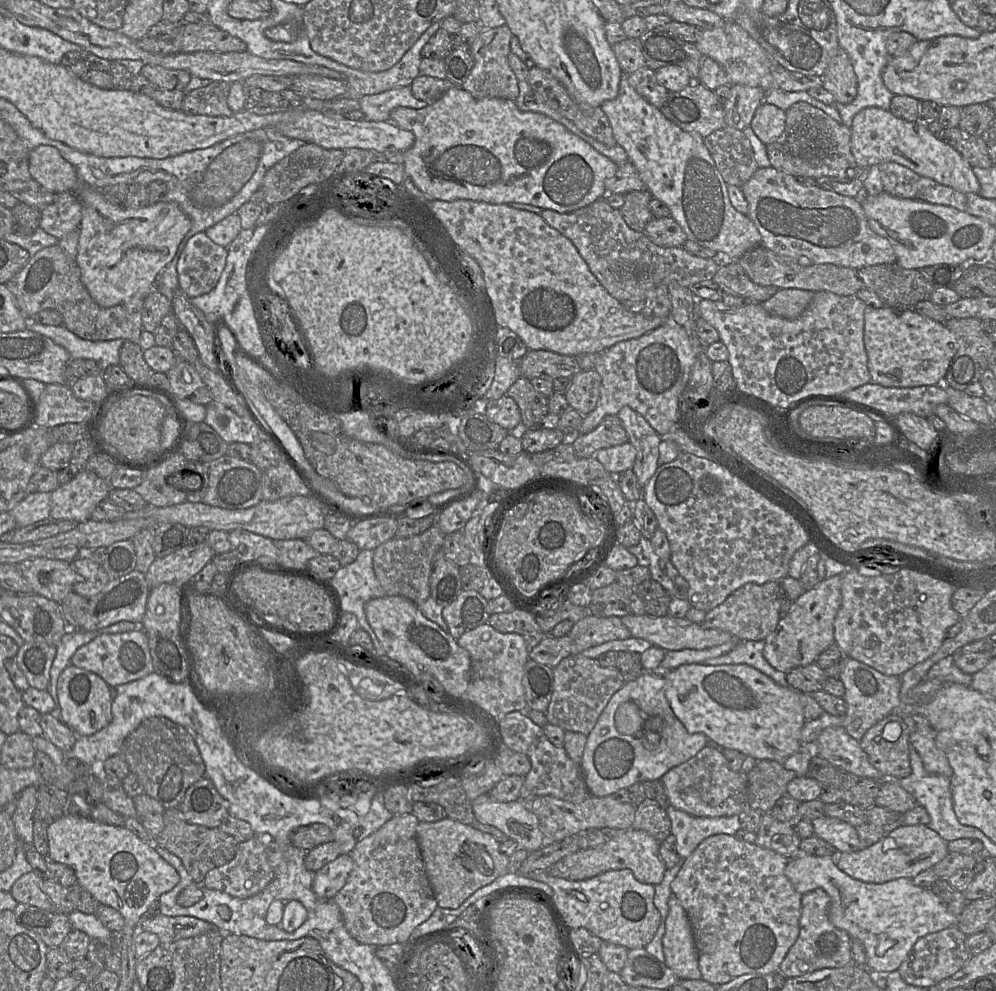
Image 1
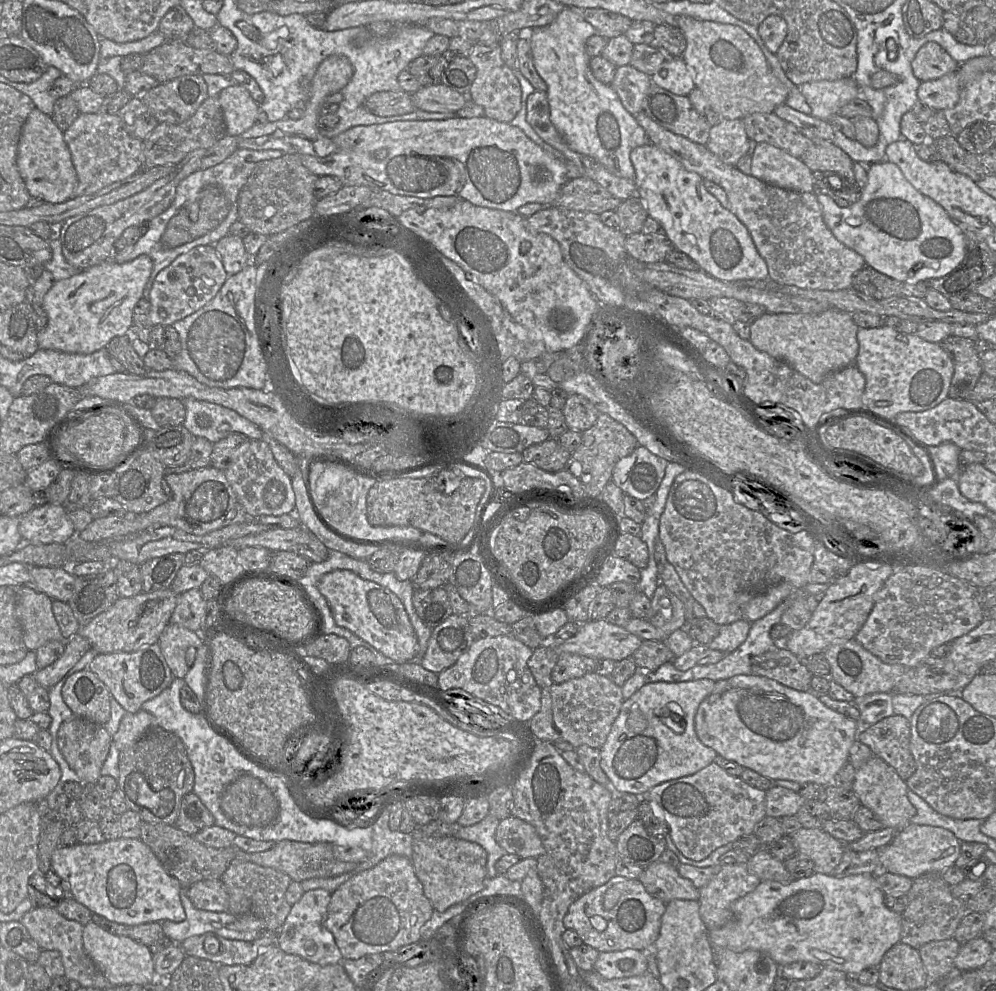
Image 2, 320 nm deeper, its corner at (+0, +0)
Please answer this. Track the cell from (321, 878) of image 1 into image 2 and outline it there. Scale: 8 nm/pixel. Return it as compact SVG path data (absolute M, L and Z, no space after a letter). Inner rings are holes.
M324 889L304 892L301 899L291 906L291 910L277 932L277 945L287 954L300 956L321 966L342 963L342 954L333 934L326 928L328 905L331 893Z

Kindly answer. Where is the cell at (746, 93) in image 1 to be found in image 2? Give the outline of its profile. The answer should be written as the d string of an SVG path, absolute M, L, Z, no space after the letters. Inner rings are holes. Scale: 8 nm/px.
M721 119L710 128L705 145L724 163L736 166L739 159L748 154L749 143L742 119Z

